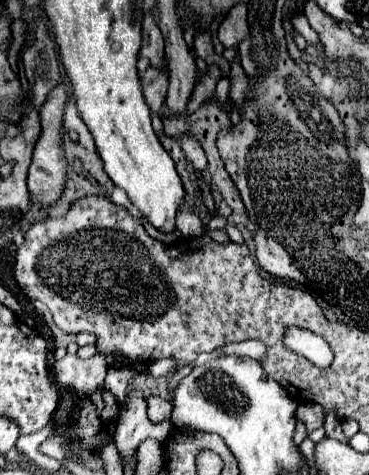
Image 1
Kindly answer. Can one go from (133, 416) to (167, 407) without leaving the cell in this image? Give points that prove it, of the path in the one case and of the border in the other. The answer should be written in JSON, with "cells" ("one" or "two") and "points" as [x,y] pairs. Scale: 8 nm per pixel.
{"cells":"two","points":[[146,399],[146,407],[148,407],[147,414],[151,422],[158,424],[170,420]]}

